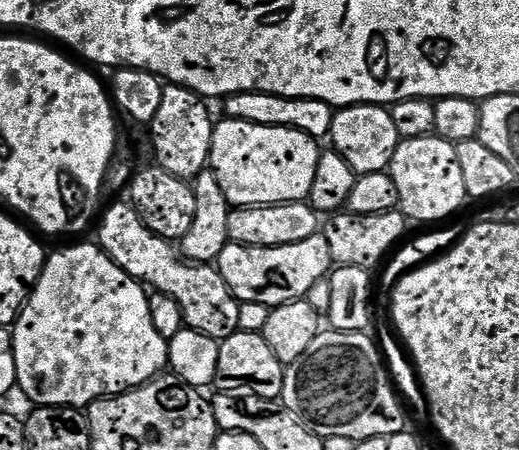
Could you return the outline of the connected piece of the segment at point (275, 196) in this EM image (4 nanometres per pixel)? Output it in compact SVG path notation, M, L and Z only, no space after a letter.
M224 117L215 123L209 166L225 192L228 206L276 206L310 199L320 153L320 143L300 130Z

